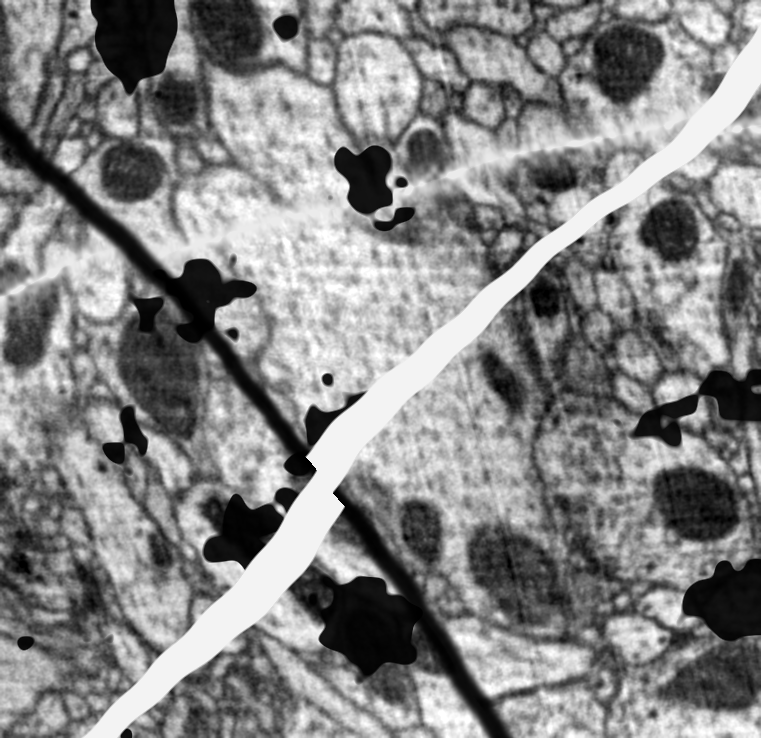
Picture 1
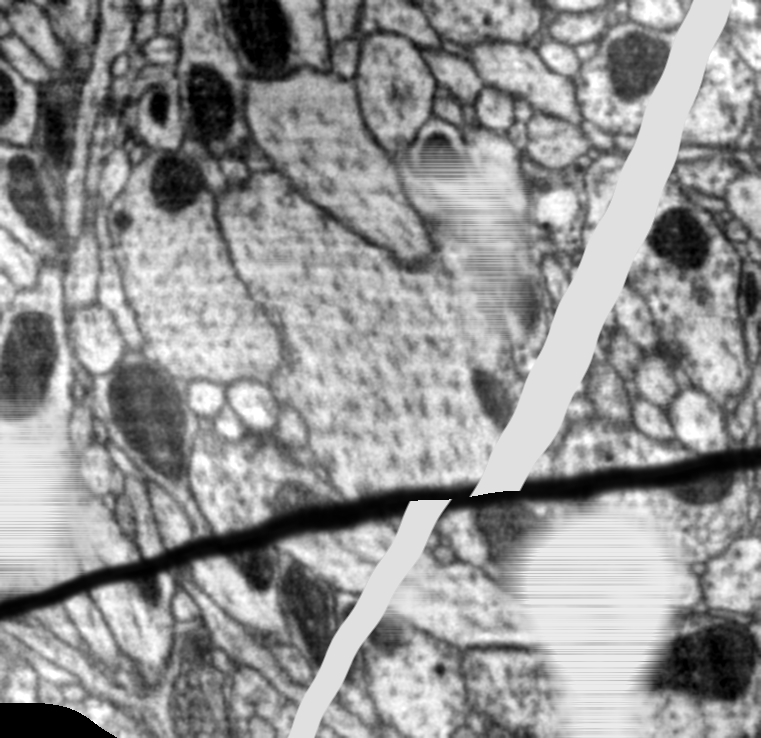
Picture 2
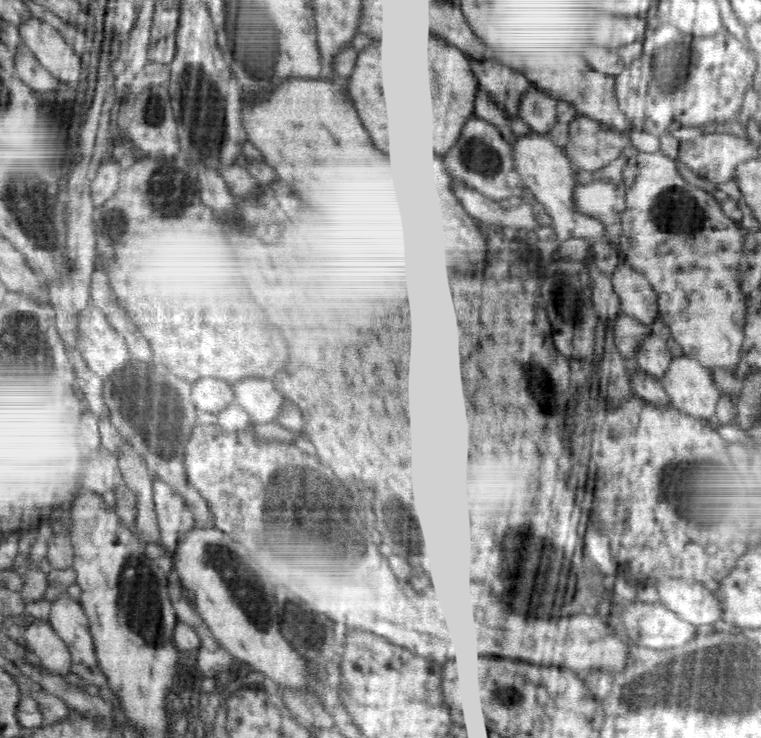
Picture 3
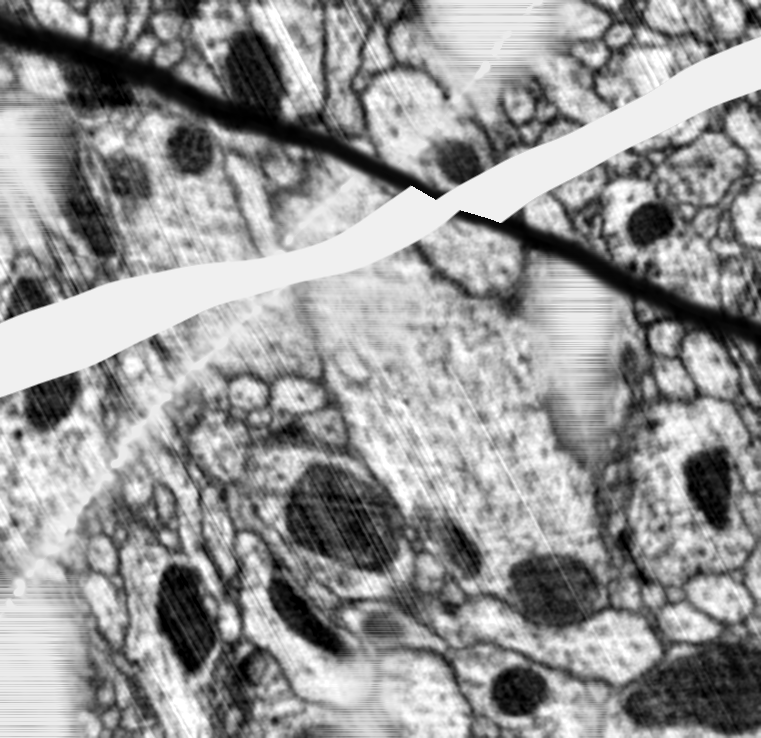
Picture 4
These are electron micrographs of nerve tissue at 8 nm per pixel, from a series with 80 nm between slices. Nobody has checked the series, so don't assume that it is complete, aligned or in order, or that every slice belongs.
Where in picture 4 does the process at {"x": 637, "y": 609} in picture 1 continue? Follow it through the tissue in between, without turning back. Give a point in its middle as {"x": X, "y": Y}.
{"x": 721, "y": 597}

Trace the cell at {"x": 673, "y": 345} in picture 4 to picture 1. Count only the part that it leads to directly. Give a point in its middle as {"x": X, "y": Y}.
{"x": 635, "y": 357}

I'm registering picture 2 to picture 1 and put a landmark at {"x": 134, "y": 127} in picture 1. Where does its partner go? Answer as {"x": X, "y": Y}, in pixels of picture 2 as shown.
{"x": 173, "y": 133}

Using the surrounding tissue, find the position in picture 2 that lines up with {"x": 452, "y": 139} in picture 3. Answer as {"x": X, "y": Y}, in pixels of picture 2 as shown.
{"x": 415, "y": 141}

